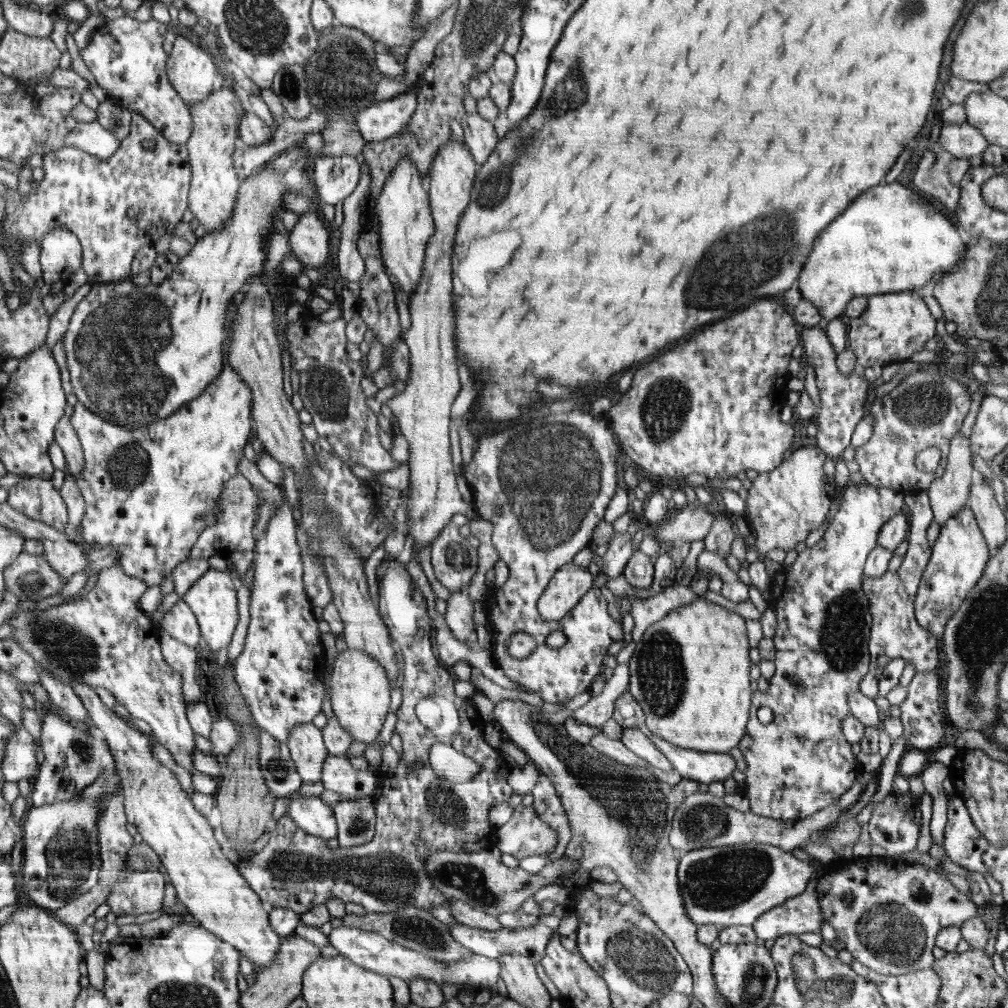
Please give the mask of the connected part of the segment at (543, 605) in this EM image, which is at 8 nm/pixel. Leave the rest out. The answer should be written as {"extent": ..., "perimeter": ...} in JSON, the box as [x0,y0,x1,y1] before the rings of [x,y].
{"extent":[538,564,592,620],"perimeter":[[[566,564],[552,578],[544,594],[538,599],[538,612],[546,620],[560,620],[580,602],[592,586],[592,574],[589,568],[576,564]]]}

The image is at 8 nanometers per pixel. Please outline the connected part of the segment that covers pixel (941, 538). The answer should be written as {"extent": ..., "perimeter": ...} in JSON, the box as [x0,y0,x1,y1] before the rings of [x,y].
{"extent":[915,504,991,642],"perimeter":[[[968,504],[941,526],[931,551],[916,595],[915,617],[924,630],[942,642],[946,623],[959,610],[962,601],[971,594],[991,556],[986,539],[982,536],[982,531]]]}

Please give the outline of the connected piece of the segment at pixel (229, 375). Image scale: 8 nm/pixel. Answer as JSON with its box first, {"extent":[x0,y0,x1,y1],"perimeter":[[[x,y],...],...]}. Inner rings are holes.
{"extent":[70,292,253,588],"perimeter":[[[242,292],[234,296],[225,316],[227,337],[222,343],[225,367],[222,367],[218,378],[200,396],[189,400],[174,415],[158,420],[156,424],[150,424],[146,428],[130,430],[106,422],[78,401],[70,417],[84,454],[84,471],[75,476],[86,505],[86,512],[81,520],[83,537],[91,548],[112,546],[120,556],[120,570],[126,576],[142,579],[149,588],[160,585],[162,579],[168,577],[179,563],[189,559],[191,548],[199,534],[216,522],[216,500],[226,482],[238,474],[238,463],[244,456],[244,446],[252,432],[253,417],[250,414],[253,412],[253,392],[229,363],[231,326],[242,296]]]}

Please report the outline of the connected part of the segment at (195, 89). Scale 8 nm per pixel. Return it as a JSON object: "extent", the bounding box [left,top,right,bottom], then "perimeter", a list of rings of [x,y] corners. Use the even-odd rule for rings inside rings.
{"extent":[166,34,216,108],"perimeter":[[[176,34],[166,72],[170,84],[173,84],[178,96],[185,100],[188,108],[216,90],[216,64],[212,56],[182,35]]]}

